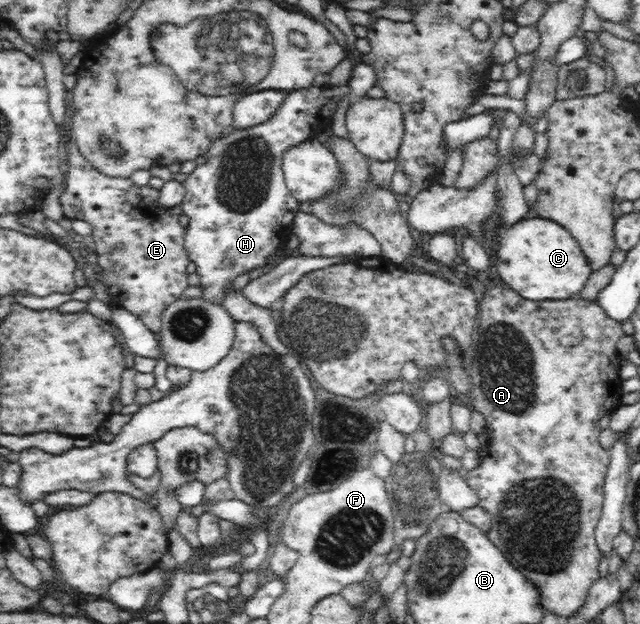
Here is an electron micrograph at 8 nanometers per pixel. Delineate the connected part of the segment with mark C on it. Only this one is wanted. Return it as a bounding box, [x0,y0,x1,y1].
[495,214,592,301]

